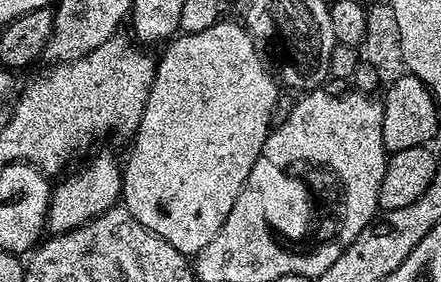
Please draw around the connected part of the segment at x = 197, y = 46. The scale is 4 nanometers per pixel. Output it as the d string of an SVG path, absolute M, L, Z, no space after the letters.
M222 19L207 27L207 31L181 33L174 36L164 46L165 54L157 61L157 72L153 79L151 95L147 99L147 107L143 111L143 119L131 138L133 146L129 149L129 158L124 158L123 161L121 201L123 208L131 211L131 215L135 215L135 219L139 219L139 223L143 223L147 231L159 235L159 239L171 243L171 247L175 247L180 253L196 255L199 251L203 251L203 247L207 247L207 243L211 243L211 239L215 239L215 235L219 235L219 227L223 227L223 219L231 215L231 207L235 207L235 199L239 199L239 191L251 175L251 167L255 167L255 159L259 159L263 143L269 138L271 126L274 124L273 108L277 105L279 81L274 74L273 77L269 74L269 69L256 48L260 49L244 24L237 22L236 25L233 21Z

